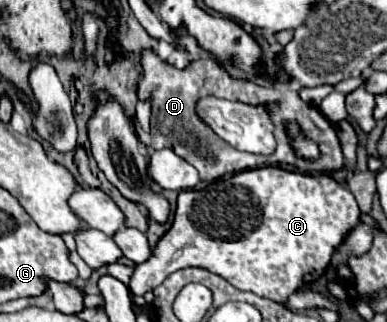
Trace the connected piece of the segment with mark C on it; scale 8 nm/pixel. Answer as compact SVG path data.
M277 166L237 172L231 178L207 184L203 190L183 190L177 200L175 222L171 230L153 248L153 258L135 266L127 284L129 294L143 296L155 290L171 272L183 268L203 268L233 284L237 290L253 292L261 298L287 306L287 298L301 286L315 282L329 268L333 252L359 224L359 206L347 186L337 184L327 174L299 174Z

